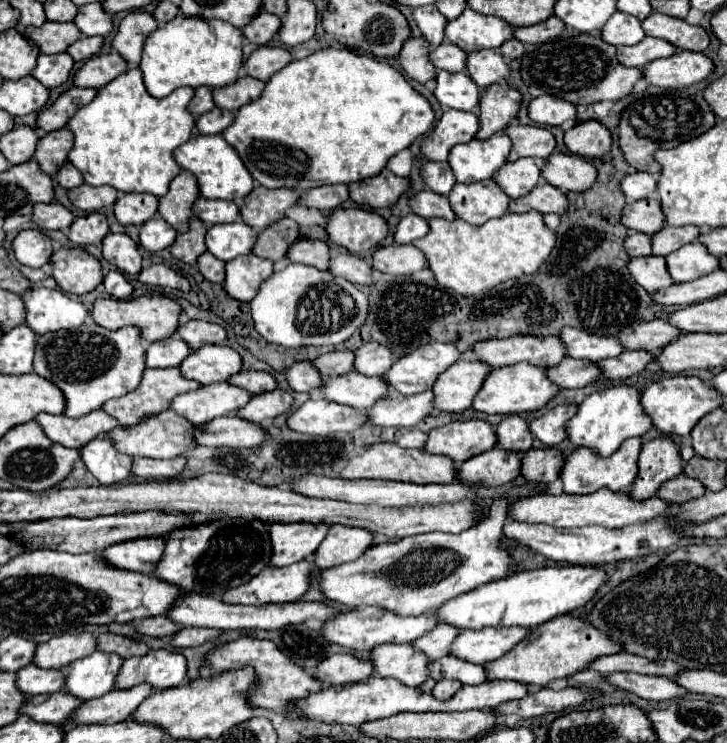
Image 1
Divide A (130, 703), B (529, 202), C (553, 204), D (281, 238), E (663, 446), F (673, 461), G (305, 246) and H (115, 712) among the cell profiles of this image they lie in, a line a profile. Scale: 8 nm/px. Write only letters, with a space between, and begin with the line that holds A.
A H
B C
D
E F
G

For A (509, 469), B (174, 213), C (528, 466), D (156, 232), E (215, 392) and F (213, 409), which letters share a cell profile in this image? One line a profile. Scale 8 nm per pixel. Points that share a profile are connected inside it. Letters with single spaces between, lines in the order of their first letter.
A
B
C
D
E F

